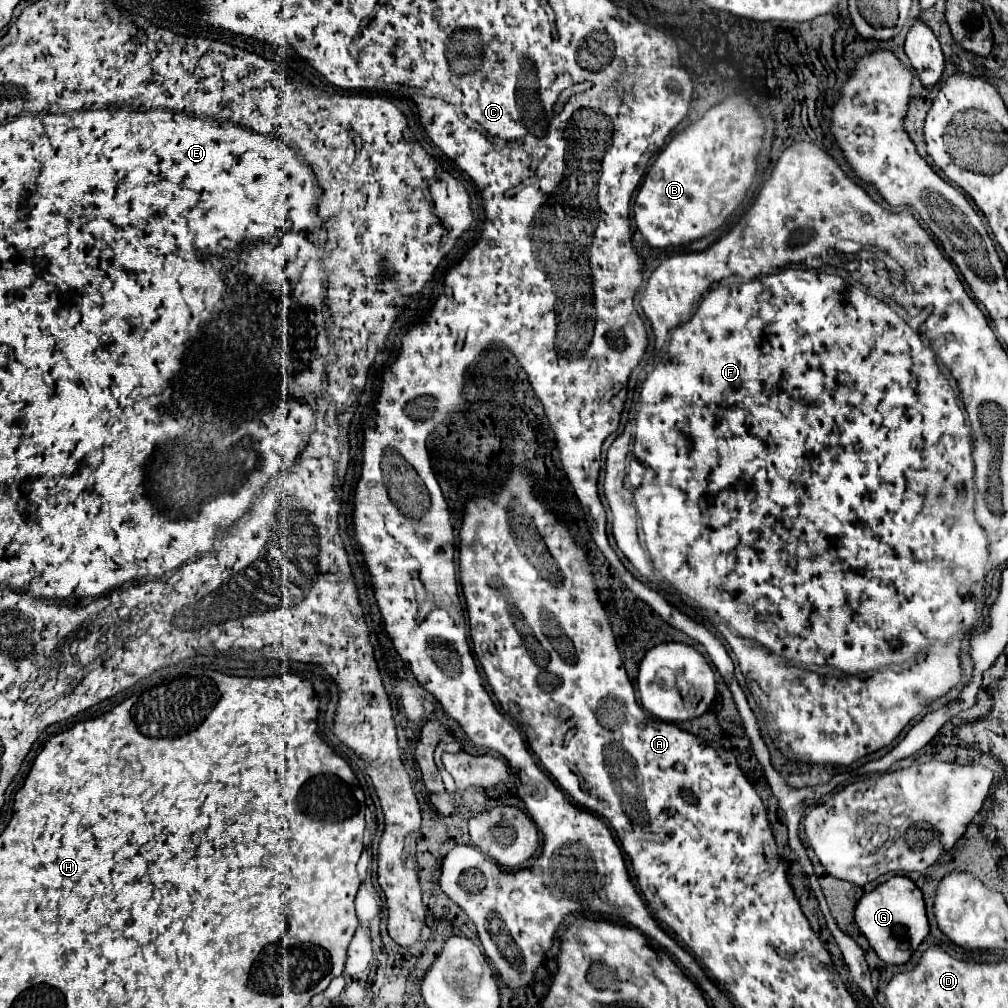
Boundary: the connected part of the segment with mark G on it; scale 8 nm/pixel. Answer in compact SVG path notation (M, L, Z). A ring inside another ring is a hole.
M894 876L888 882L880 884L876 890L866 894L860 904L856 906L856 924L868 938L870 946L876 950L876 954L888 962L888 964L904 964L910 960L912 952L918 948L918 944L928 936L928 918L926 908L922 900L922 892L916 888L916 884L910 878ZM910 940L910 948L902 950L900 942Z

